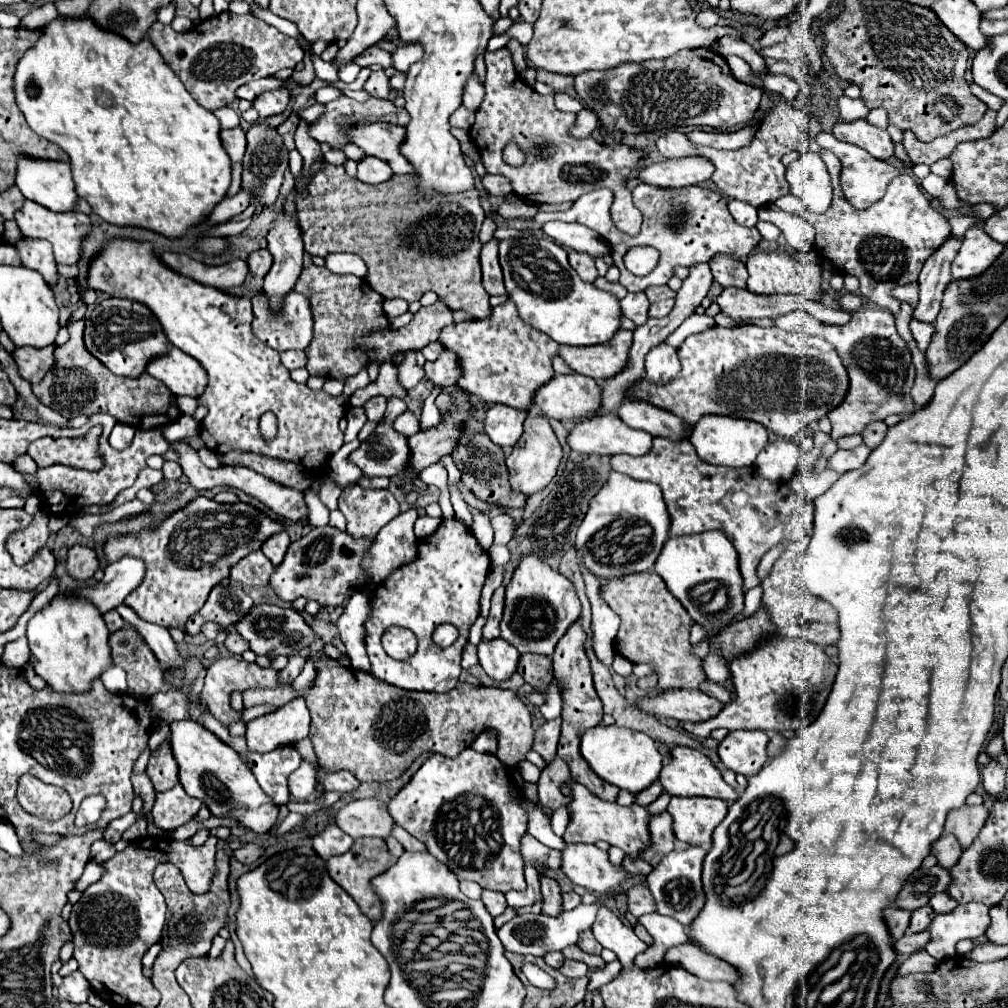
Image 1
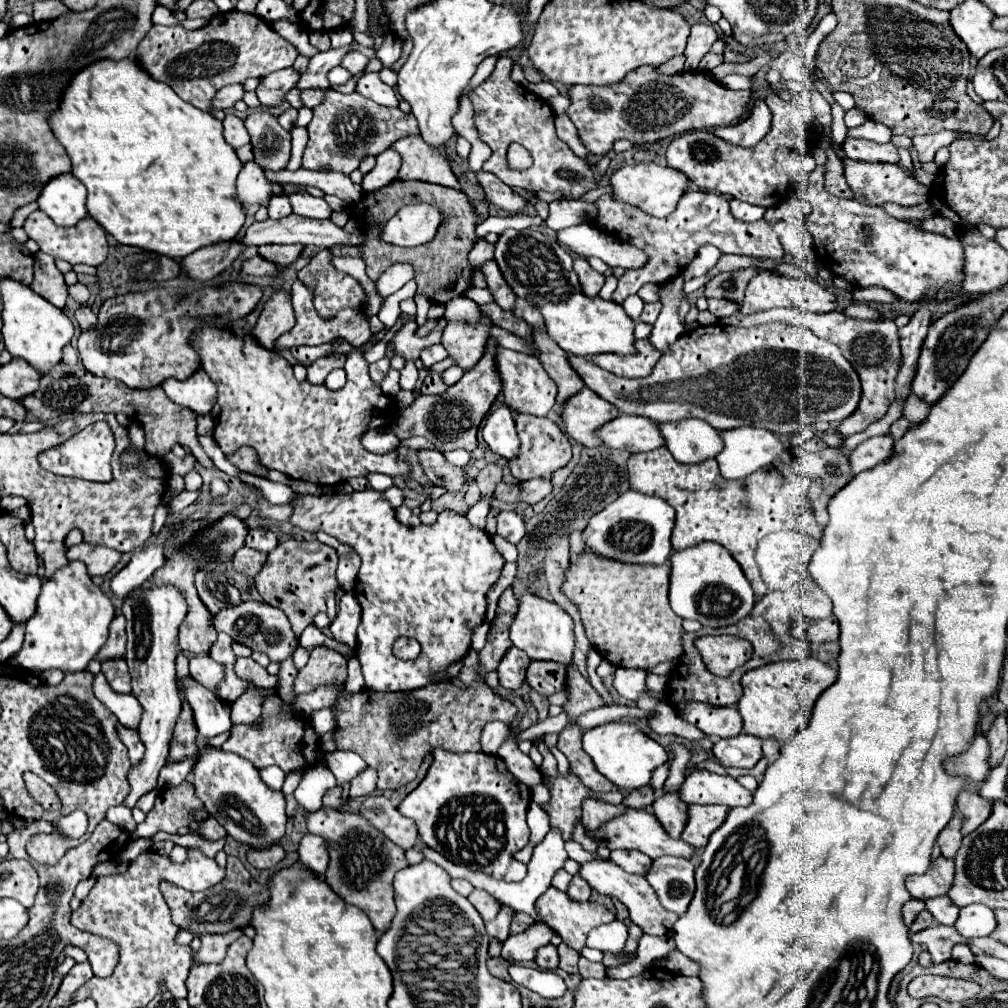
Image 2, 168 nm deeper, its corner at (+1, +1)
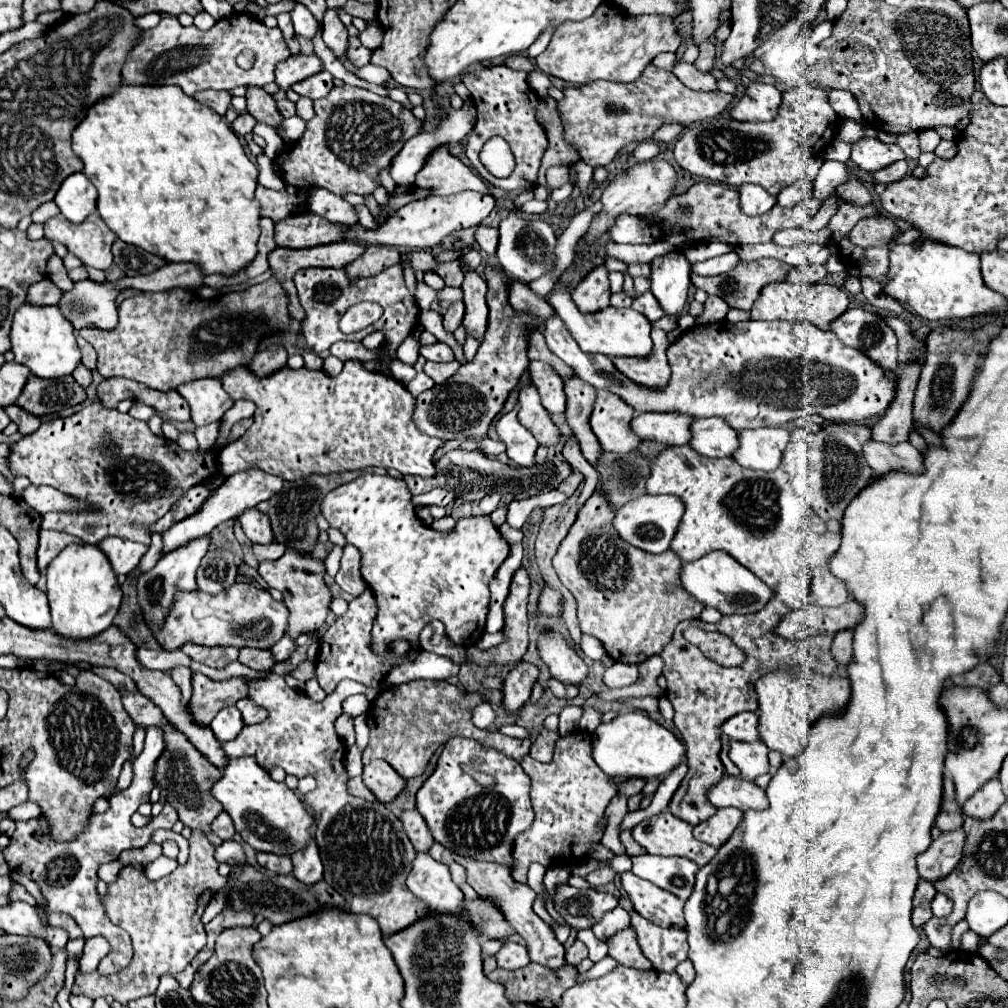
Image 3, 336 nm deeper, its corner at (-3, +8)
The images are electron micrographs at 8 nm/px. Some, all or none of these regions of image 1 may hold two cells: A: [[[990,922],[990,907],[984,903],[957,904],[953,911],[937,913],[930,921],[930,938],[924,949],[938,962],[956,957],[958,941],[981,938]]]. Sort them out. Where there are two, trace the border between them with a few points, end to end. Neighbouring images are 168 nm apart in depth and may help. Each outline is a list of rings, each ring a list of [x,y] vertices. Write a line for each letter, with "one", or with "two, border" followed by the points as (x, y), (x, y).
A: one

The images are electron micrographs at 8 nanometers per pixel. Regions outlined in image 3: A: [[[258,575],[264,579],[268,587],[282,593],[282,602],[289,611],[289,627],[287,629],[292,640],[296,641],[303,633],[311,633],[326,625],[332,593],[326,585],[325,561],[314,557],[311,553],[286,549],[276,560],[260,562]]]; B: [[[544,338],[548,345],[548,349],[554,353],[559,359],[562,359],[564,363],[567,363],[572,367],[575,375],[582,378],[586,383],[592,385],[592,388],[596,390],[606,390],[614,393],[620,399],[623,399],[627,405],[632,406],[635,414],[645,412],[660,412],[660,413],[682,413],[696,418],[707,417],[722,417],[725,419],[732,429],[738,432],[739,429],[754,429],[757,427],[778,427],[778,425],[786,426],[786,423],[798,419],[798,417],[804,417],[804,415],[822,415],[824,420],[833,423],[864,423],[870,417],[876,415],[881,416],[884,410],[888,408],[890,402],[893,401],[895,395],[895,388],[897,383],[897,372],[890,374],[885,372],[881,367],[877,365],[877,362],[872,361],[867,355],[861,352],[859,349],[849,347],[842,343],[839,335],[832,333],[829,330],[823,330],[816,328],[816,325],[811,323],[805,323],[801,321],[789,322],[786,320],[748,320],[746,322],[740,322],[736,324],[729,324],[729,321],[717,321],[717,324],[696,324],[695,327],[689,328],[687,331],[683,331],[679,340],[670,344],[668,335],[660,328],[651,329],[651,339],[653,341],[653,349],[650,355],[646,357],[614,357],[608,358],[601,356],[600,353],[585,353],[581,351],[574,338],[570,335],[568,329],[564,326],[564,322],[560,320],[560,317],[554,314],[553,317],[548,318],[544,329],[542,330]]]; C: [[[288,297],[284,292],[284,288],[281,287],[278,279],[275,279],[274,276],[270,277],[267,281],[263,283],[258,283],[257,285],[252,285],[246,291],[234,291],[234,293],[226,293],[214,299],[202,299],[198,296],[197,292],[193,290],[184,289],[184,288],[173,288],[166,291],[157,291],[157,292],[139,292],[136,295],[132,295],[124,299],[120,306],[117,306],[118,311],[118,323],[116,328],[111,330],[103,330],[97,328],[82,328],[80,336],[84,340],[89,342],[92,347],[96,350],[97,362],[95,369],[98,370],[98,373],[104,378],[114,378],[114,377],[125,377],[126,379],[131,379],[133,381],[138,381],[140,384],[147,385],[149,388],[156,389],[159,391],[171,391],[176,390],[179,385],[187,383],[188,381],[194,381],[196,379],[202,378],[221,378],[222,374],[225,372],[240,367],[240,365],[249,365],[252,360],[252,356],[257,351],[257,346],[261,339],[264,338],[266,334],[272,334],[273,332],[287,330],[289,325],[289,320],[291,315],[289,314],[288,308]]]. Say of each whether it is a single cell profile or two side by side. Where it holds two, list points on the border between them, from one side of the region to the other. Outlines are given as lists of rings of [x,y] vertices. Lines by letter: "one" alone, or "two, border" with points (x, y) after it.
A: one
B: two, border (671, 344), (666, 349), (670, 373), (663, 387), (636, 383), (622, 373), (611, 358)
C: one

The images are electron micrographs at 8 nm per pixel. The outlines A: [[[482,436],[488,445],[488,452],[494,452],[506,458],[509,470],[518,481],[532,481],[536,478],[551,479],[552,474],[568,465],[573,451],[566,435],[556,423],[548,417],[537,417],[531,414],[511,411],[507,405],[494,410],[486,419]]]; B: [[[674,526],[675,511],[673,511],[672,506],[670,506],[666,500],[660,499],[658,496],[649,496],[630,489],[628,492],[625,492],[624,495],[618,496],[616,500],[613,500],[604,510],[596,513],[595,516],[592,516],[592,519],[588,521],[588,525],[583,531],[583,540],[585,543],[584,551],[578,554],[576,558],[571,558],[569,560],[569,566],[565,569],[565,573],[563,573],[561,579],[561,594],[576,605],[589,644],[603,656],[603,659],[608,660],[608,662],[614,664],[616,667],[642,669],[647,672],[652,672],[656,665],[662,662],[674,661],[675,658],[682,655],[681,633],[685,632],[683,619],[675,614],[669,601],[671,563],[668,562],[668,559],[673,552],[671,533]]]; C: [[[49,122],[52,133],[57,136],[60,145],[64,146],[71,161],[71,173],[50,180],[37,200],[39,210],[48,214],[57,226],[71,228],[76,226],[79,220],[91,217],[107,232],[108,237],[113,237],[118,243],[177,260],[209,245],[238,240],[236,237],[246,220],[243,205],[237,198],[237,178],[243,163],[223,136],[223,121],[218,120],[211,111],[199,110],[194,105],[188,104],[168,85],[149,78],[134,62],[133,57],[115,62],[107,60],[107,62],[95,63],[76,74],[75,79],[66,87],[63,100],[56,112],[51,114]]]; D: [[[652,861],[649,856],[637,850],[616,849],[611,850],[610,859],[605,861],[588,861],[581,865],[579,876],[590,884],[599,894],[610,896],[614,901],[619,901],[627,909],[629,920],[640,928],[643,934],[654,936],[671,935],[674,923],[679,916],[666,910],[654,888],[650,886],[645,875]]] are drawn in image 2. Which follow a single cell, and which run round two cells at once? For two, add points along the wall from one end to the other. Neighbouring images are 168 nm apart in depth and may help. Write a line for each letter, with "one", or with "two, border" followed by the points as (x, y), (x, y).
A: two, border (514, 414), (514, 427), (520, 447), (516, 457), (507, 463)
B: two, border (585, 547), (587, 546), (601, 555), (606, 555), (620, 561), (648, 564), (667, 562)
C: two, border (70, 173), (86, 189), (85, 207), (89, 216)
D: two, border (609, 859), (624, 870), (644, 875)

